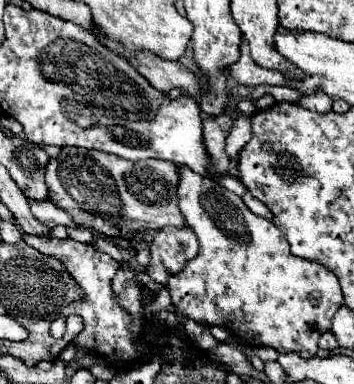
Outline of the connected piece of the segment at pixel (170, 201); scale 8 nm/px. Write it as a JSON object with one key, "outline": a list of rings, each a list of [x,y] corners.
{"outline":[[[61,148],[57,158],[49,160],[45,182],[51,190],[51,198],[61,210],[65,210],[79,226],[89,228],[93,232],[105,234],[107,238],[125,238],[133,240],[137,234],[157,232],[165,226],[183,228],[185,218],[179,210],[177,202],[177,186],[179,186],[179,168],[173,162],[165,160],[149,160],[149,162],[129,162],[117,158],[115,154],[107,154],[103,150],[87,150],[87,148]]]}

